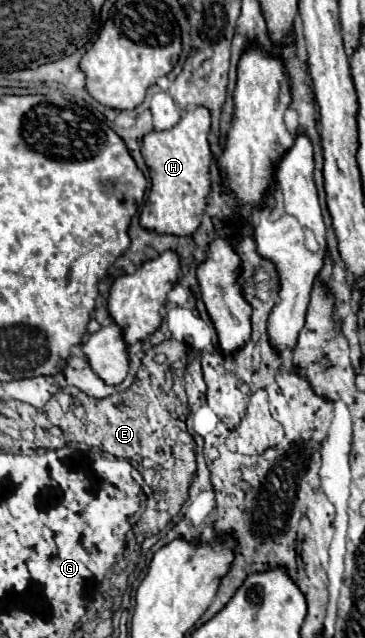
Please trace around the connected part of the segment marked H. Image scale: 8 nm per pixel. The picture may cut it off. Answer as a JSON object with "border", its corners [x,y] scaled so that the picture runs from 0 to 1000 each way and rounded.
{"border":[[[559,166],[504,176],[499,188],[444,207],[411,207],[389,219],[389,245],[411,266],[411,307],[389,326],[384,348],[405,361],[433,361],[433,367],[521,370],[542,361],[553,335],[575,310],[575,254],[581,238],[570,226],[575,207],[575,172]]]}

